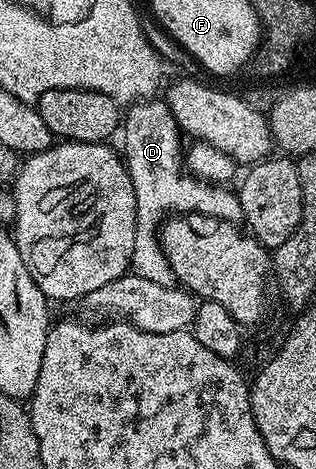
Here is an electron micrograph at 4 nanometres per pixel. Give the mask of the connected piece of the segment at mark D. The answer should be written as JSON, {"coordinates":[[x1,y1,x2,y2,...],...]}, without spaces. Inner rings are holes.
{"coordinates":[[138,101,123,115,123,135,125,131,125,167,131,177,137,202,137,224,135,225,135,249,131,249,129,262,132,274,147,277,155,285,174,286,173,270,168,257,163,253,159,232,162,223,174,213,189,213,200,208,206,215,230,221,238,218,241,201,221,185,202,185,183,166,183,132,168,103,164,101]]}

